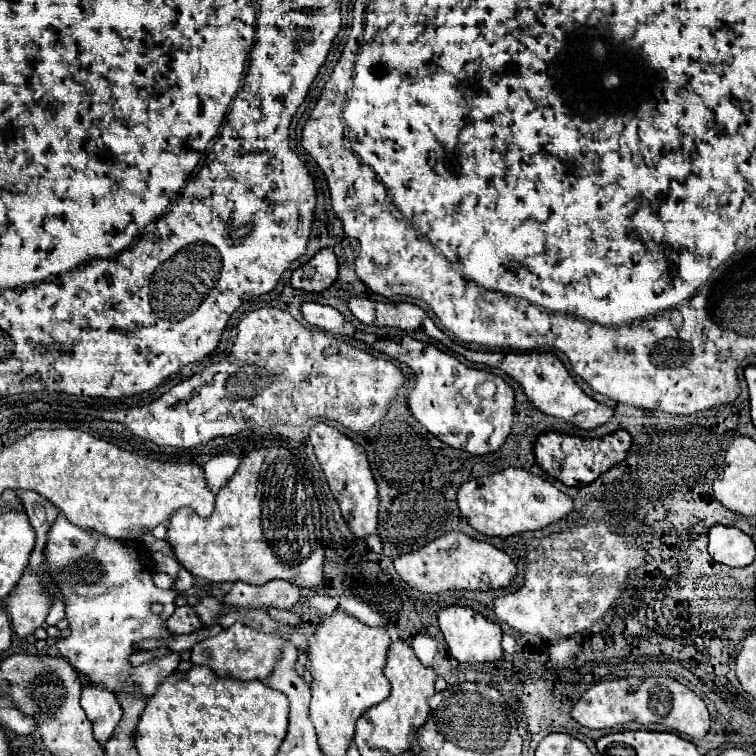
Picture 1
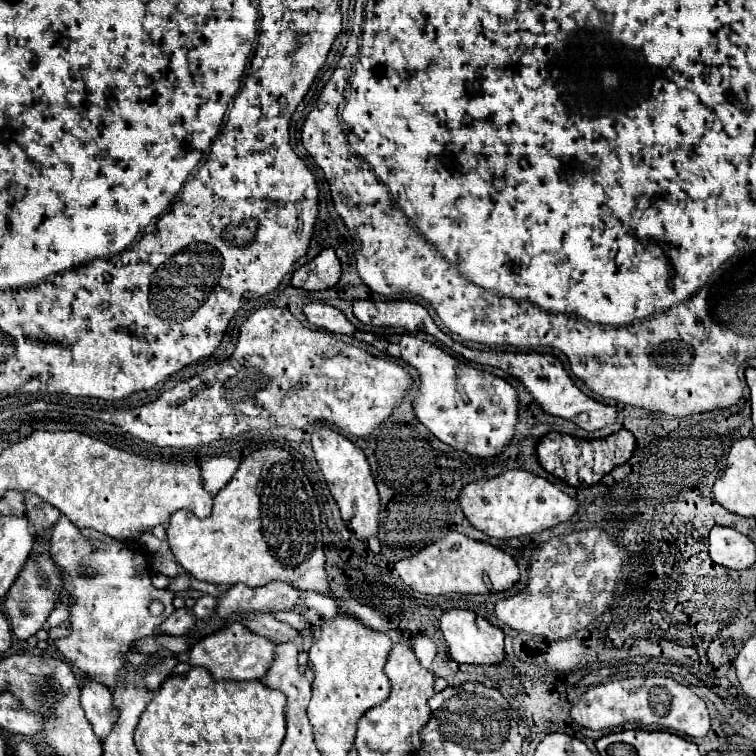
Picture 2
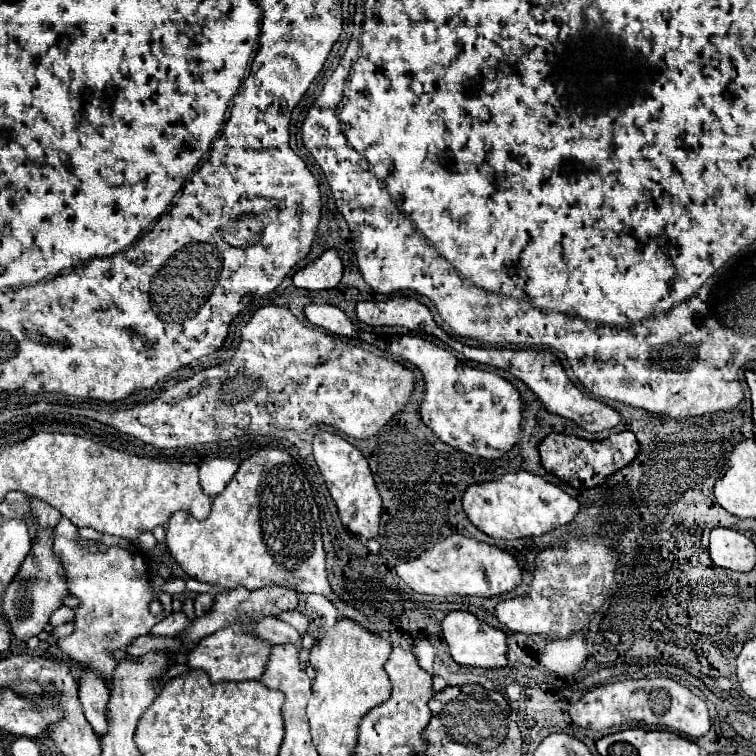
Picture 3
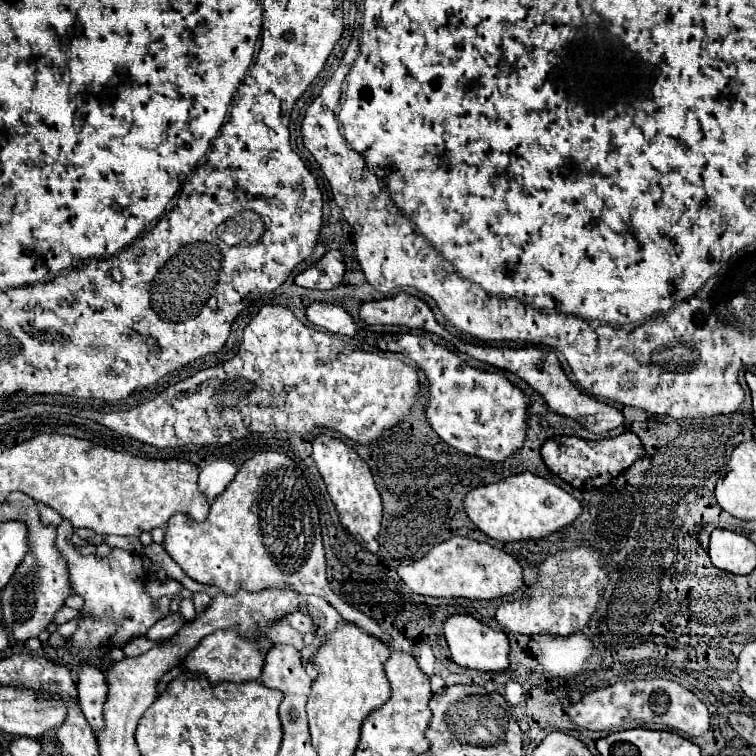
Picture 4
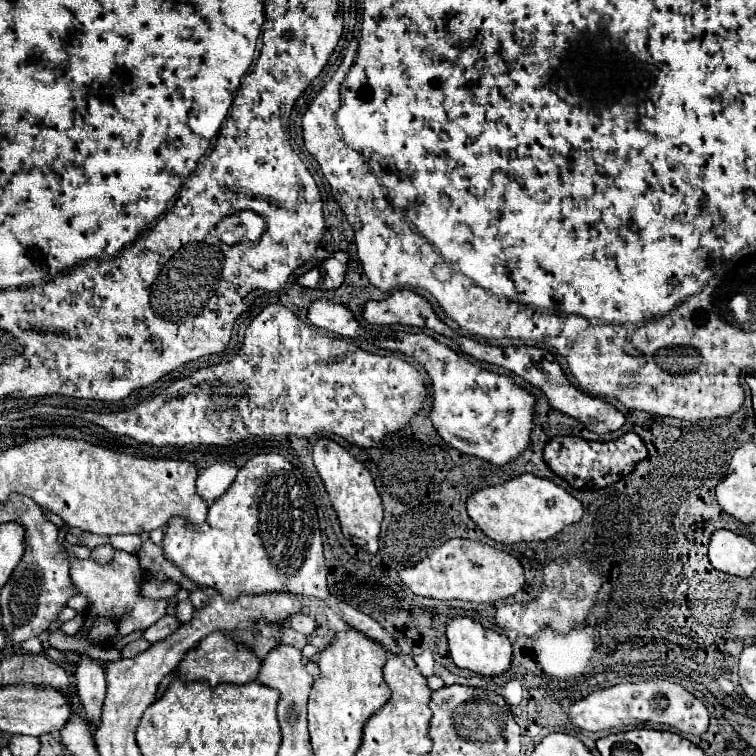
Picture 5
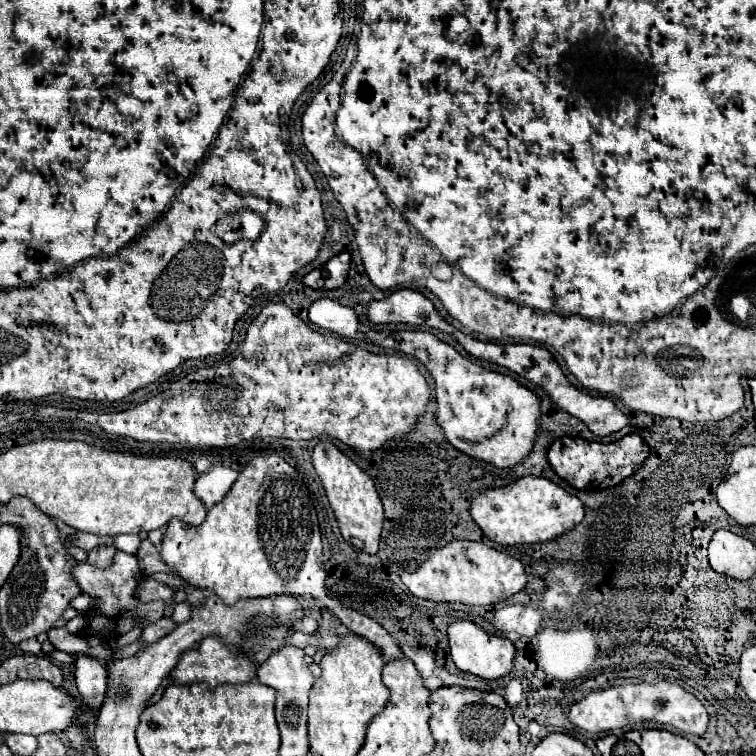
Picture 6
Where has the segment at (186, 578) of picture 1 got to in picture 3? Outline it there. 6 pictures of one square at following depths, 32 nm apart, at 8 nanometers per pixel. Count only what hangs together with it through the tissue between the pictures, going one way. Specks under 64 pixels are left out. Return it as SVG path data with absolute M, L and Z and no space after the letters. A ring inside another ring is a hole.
M168 578L164 586L160 586L160 592L168 594L180 594L186 590L186 580L184 578Z

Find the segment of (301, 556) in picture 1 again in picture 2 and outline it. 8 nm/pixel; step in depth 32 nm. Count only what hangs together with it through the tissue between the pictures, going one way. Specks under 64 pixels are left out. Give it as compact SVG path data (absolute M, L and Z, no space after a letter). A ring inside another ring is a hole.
M260 448L246 456L228 488L214 498L214 510L208 518L200 520L190 510L178 510L170 516L166 532L176 562L198 580L264 586L290 578L300 590L328 592L320 508L312 486L306 486L302 462L284 448ZM286 546L296 550L288 552ZM284 564L292 564L292 568Z

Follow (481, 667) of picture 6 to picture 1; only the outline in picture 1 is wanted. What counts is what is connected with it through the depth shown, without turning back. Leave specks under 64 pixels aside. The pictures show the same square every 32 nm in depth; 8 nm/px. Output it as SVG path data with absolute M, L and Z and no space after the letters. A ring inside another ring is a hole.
M448 606L442 608L438 614L438 624L444 634L444 640L448 644L450 656L454 656L458 662L494 662L502 656L502 630L498 624L486 620L480 612L468 608L468 606Z

